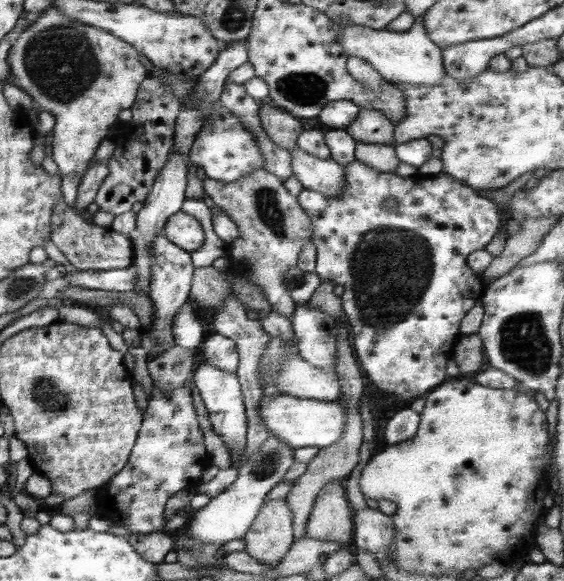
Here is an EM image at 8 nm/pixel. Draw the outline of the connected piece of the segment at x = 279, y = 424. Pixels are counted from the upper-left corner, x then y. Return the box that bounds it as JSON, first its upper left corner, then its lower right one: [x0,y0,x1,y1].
[258,394,344,450]

